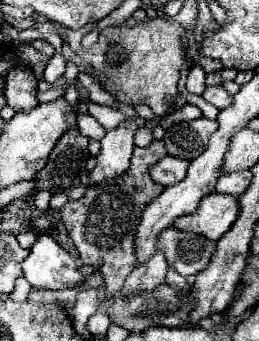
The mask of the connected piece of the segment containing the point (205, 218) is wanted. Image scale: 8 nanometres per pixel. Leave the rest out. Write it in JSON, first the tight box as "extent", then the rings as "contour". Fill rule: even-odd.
{"extent":[173,194,239,242],"contour":[[[207,194],[193,214],[177,218],[173,222],[179,230],[189,230],[217,242],[239,218],[239,198],[223,194]]]}

